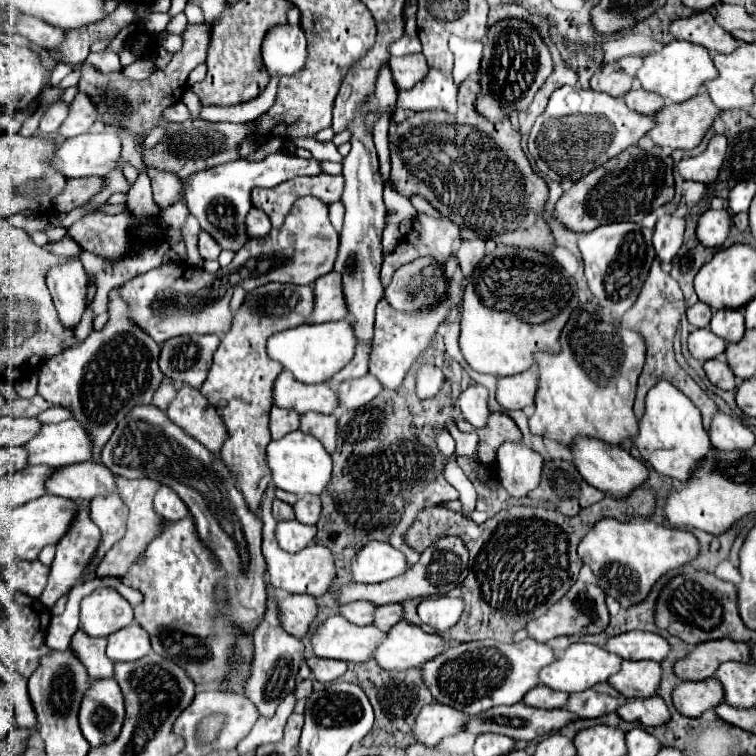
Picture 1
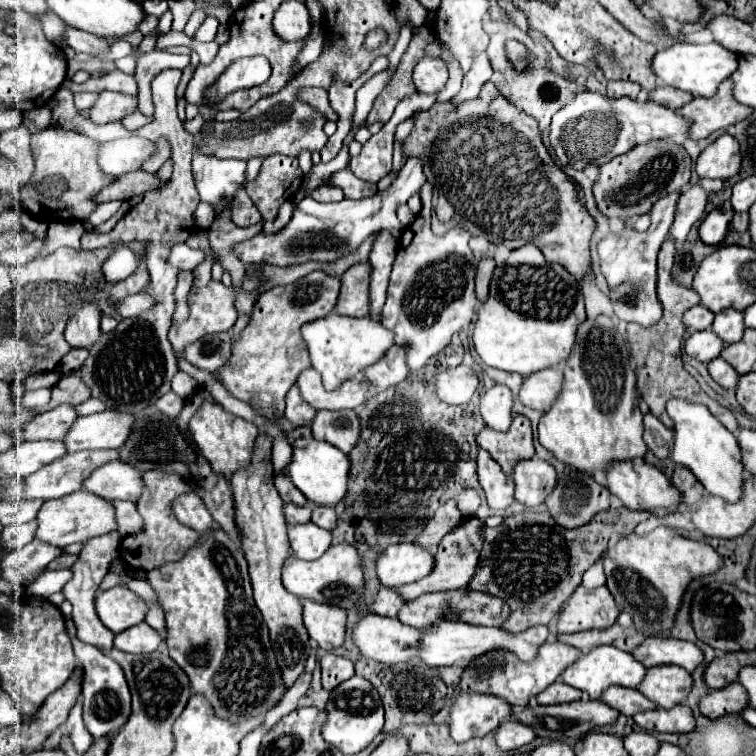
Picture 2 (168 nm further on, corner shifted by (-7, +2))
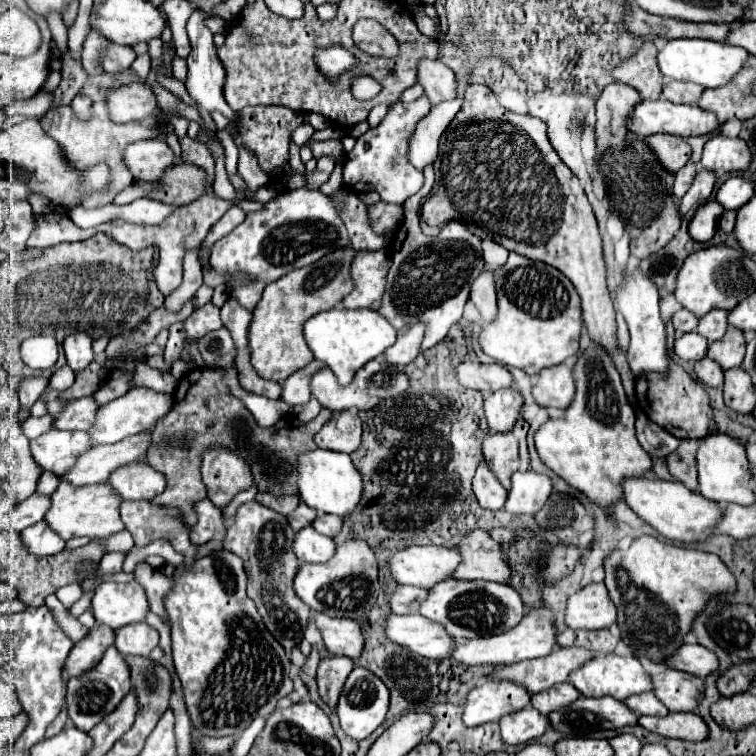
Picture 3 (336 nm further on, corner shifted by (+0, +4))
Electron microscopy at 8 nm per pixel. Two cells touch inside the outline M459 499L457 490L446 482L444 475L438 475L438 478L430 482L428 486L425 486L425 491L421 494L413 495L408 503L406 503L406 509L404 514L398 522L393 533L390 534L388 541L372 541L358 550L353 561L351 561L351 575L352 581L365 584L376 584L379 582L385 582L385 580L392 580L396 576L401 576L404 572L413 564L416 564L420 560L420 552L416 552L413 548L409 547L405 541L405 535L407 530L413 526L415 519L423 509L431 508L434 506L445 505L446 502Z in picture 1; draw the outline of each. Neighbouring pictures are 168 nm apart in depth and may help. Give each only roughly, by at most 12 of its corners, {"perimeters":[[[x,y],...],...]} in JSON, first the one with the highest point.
{"perimeters":[[[444,475],[413,495],[388,542],[405,554],[408,567],[420,552],[405,541],[407,530],[423,509],[459,499]],[[372,541],[351,561],[352,581],[376,584],[408,569],[405,554]]]}

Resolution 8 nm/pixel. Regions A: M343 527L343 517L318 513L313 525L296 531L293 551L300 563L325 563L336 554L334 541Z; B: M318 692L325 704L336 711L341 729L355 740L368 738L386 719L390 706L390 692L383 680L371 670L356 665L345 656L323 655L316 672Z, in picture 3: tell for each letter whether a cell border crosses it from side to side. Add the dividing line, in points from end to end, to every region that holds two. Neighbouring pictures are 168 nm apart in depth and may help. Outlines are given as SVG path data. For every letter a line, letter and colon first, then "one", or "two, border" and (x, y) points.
A: two, border (313, 525), (314, 529), (334, 538)
B: two, border (355, 664), (344, 681), (336, 703), (336, 710)

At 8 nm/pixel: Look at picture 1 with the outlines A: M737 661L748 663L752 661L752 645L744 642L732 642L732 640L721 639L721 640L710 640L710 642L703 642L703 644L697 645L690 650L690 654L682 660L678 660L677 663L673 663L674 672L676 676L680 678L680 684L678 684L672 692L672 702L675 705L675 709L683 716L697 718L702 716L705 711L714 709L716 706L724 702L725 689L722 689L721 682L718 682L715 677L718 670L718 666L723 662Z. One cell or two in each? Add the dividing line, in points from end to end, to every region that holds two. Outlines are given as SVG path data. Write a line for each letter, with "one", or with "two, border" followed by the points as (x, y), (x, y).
A: two, border (714, 676), (698, 681), (680, 681)

